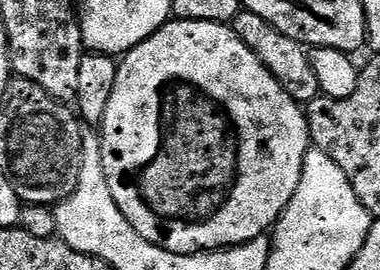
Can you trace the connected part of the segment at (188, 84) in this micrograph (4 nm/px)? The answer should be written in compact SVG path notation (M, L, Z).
M171 20L153 36L122 55L101 130L103 134L101 133L99 151L112 200L117 208L121 208L125 220L133 224L142 238L174 254L201 254L205 250L240 246L243 242L264 237L283 215L283 209L293 200L309 149L304 107L287 95L285 88L281 88L281 84L265 68L265 64L261 64L261 60L253 56L251 49L237 37L234 29L221 22Z

